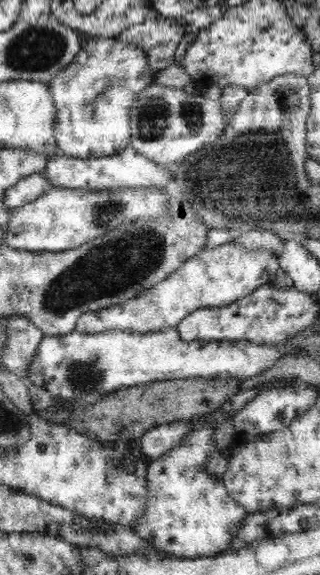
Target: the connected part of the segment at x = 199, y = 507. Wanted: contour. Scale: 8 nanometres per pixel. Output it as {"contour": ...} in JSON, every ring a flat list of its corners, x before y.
{"contour":[[216,412,186,420,192,424,192,431,180,445,148,464,148,503,142,517,138,515,131,529,162,554,181,559,218,556,229,549,234,535,247,519,248,513,232,500,223,478,208,473,203,467,218,450,213,441,216,427,211,425]]}

